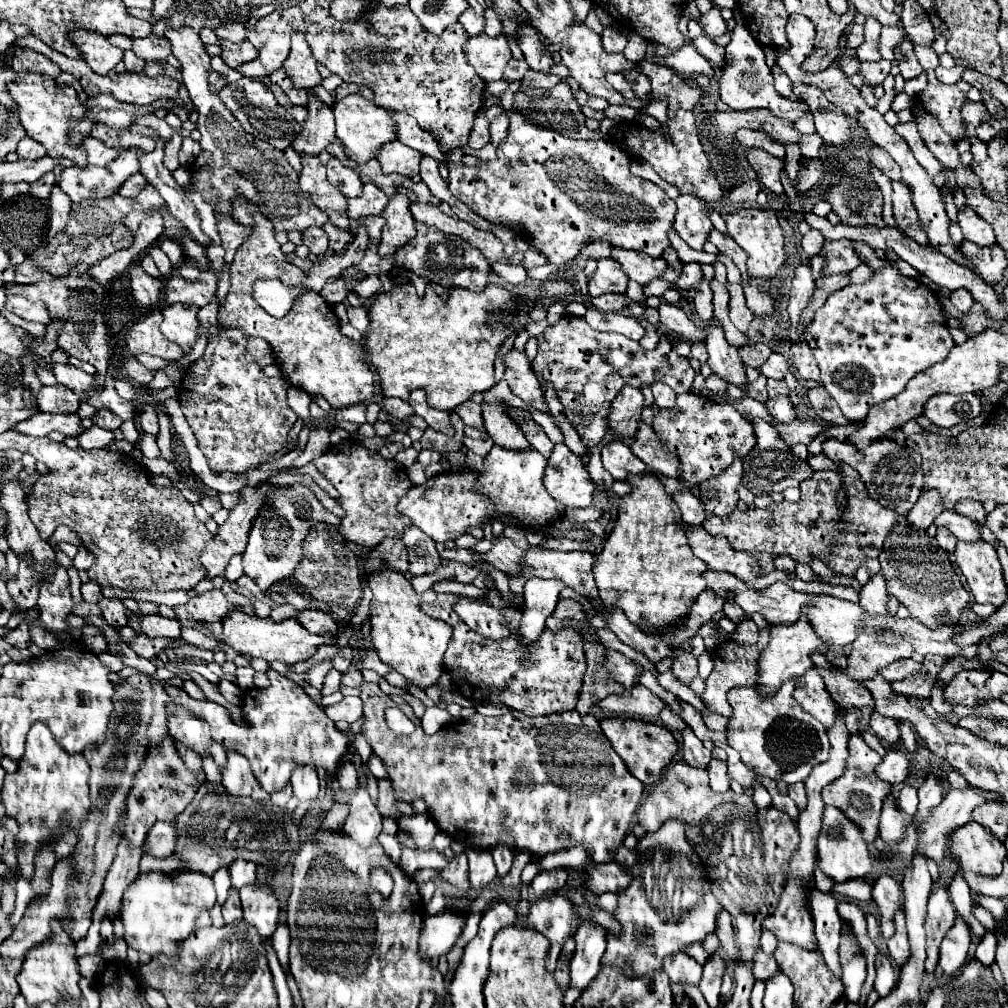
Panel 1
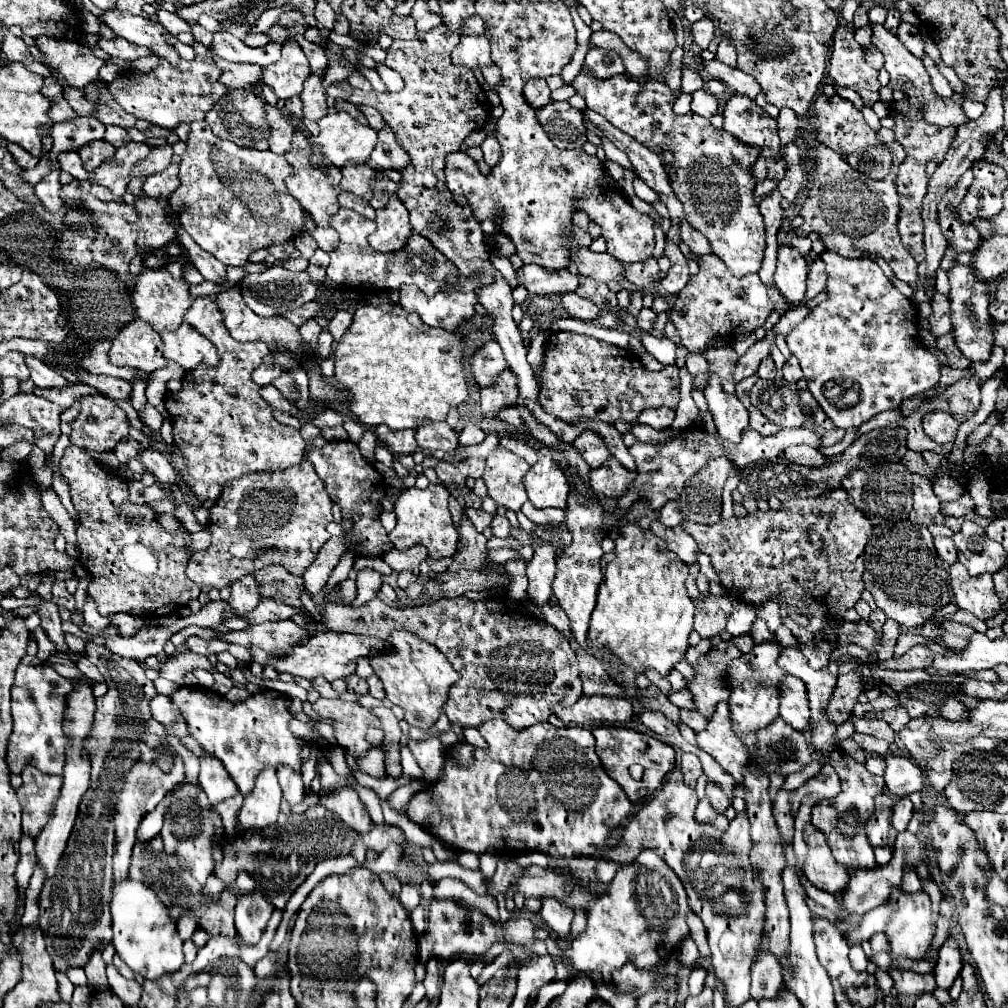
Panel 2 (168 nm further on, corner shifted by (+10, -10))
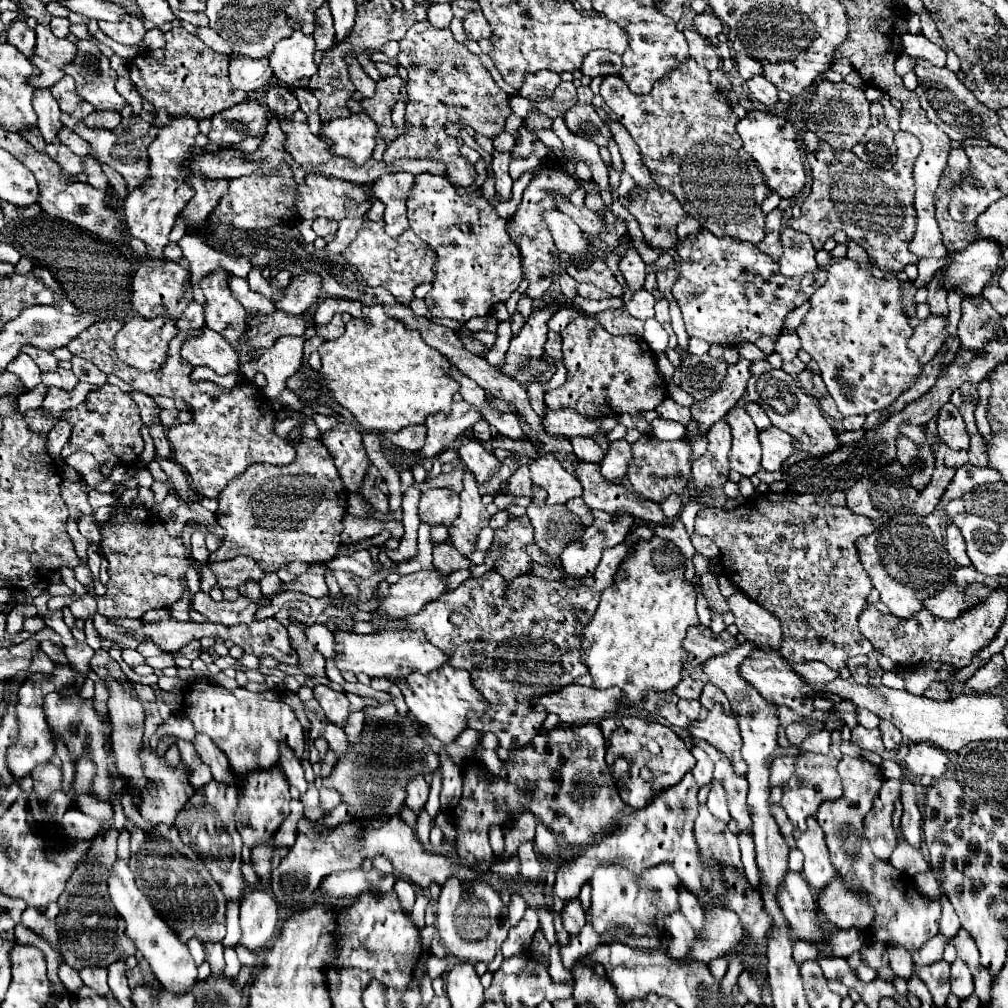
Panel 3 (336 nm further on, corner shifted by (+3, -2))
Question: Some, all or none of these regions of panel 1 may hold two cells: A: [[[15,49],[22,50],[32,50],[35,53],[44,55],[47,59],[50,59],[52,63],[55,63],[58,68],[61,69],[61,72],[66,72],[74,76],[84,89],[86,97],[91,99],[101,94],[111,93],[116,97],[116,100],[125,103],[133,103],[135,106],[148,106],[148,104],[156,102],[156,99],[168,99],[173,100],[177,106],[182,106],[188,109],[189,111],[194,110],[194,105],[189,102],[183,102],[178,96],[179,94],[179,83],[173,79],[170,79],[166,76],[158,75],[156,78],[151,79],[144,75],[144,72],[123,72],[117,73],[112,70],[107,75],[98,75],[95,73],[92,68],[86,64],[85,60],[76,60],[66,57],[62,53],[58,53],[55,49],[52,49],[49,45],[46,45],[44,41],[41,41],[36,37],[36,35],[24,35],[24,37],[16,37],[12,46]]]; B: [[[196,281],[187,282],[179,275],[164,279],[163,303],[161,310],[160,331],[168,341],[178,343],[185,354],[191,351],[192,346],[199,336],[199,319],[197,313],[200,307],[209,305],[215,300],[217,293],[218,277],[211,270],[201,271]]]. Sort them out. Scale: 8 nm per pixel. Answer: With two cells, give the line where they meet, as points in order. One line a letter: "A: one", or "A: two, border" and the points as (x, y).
A: one
B: two, border (164, 304), (181, 302), (192, 303), (199, 307)

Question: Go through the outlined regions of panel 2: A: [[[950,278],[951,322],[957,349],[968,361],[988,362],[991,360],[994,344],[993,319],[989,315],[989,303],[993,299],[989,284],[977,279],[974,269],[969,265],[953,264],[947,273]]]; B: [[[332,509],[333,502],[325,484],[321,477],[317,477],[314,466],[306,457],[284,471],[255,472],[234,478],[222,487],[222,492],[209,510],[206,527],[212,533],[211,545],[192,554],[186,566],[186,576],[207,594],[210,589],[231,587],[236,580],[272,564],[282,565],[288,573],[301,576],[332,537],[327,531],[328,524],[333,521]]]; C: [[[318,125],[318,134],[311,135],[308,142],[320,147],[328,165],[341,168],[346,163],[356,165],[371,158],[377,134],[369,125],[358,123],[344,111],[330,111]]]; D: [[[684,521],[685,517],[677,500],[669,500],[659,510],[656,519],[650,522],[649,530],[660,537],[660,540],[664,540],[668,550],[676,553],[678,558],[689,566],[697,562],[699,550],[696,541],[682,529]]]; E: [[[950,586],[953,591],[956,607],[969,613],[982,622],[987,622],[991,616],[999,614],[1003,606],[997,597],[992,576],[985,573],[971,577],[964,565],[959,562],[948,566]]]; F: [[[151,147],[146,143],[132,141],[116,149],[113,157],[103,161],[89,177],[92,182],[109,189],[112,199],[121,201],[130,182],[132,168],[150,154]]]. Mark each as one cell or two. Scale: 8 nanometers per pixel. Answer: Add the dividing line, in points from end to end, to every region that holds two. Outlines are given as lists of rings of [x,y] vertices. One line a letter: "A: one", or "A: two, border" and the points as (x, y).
A: one
B: one
C: one
D: two, border (656, 520), (659, 520), (666, 527), (680, 526)
E: one
F: one

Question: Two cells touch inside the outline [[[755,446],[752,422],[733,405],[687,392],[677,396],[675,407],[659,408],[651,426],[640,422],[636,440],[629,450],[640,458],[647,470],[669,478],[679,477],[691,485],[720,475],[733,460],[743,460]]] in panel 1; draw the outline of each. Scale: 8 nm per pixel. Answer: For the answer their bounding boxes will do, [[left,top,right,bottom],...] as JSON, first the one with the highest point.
[[651,392,756,485],[629,422,680,478]]

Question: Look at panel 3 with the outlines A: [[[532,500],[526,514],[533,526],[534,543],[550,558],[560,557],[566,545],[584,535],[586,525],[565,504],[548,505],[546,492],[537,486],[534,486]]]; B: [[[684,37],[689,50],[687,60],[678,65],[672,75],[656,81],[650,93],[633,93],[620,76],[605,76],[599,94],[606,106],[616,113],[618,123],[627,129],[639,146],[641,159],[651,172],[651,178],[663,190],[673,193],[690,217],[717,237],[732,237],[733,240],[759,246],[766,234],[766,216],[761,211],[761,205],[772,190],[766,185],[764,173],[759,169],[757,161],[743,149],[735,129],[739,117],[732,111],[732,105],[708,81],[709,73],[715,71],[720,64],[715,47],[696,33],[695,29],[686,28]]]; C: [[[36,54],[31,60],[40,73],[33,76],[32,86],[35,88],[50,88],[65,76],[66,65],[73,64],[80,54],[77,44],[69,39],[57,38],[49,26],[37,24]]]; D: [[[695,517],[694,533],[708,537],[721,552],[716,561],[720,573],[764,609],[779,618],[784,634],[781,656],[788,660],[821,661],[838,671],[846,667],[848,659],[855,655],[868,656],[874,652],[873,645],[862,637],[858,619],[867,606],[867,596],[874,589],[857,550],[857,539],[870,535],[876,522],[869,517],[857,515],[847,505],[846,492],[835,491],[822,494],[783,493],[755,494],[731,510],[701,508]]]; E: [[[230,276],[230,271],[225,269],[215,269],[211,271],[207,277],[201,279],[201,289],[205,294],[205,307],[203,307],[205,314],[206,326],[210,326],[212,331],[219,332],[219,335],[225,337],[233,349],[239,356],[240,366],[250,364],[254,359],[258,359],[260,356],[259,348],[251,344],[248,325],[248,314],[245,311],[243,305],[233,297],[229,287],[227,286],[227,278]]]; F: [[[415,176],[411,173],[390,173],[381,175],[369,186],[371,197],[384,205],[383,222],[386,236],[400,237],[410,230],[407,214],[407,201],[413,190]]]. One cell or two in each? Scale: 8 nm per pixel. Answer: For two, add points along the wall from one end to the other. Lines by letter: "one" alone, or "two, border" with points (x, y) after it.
A: one
B: two, border (688, 56), (699, 64), (709, 72)
C: one
D: one
E: one
F: one

